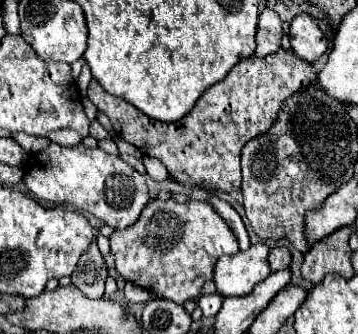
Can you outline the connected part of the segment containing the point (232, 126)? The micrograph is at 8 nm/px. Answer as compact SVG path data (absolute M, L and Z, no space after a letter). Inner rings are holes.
M279 48L263 58L249 56L241 60L229 76L211 86L179 122L149 118L123 98L107 94L95 78L89 84L87 96L99 112L109 116L119 138L137 146L141 154L159 158L173 178L183 180L185 184L207 184L217 192L235 192L241 188L241 148L247 140L253 140L253 136L267 132L267 128L275 124L283 100L287 100L291 92L299 92L299 88L307 88L307 84L315 82L317 72L313 70L313 64L299 60L291 50Z

